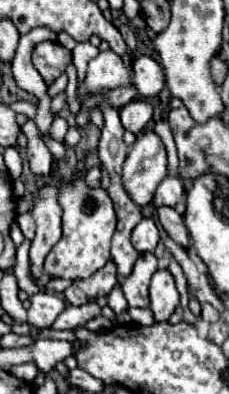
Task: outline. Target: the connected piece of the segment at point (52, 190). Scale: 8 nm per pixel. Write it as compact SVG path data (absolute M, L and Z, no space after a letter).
M43 187L39 193L39 201L35 203L31 213L37 223L37 233L29 251L29 271L35 279L41 279L43 261L51 247L61 239L61 207L57 203L57 187Z

